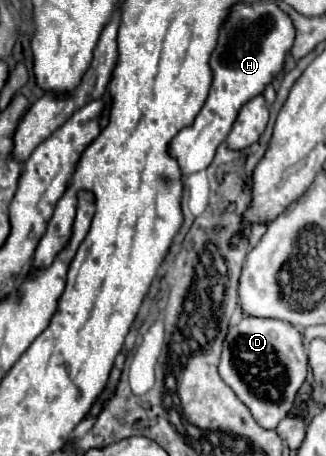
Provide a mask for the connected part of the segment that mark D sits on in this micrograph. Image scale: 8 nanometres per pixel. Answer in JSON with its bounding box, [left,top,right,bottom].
[219,316,307,428]

